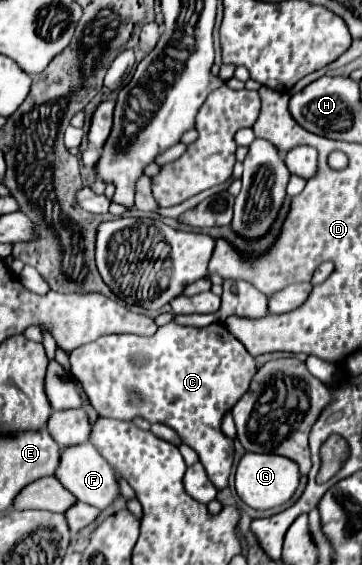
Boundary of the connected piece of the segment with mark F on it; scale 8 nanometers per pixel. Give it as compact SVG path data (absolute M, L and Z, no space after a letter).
M87 441L83 445L73 445L73 447L63 449L55 477L59 479L59 483L65 489L69 489L75 495L77 501L93 505L97 509L105 509L119 495L115 469L99 455L99 451L91 445L91 441Z

